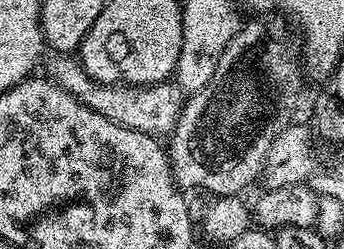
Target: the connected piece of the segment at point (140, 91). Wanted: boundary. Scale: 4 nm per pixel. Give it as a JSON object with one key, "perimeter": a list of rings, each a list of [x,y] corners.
{"perimeter":[[[55,55],[52,58],[50,80],[72,93],[78,101],[85,103],[99,115],[105,115],[105,119],[121,127],[152,135],[170,135],[175,132],[175,125],[183,111],[185,94],[174,80],[168,79],[159,85],[102,85],[83,70],[74,56]]]}

